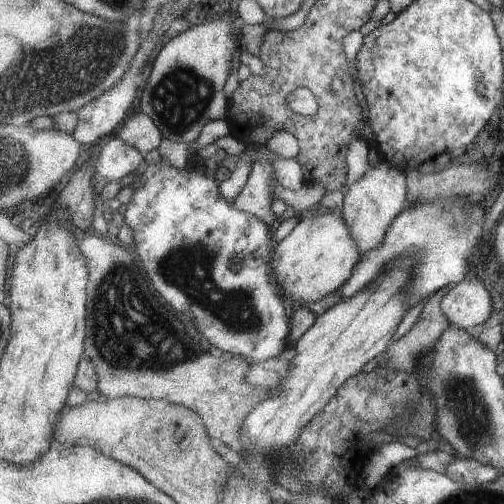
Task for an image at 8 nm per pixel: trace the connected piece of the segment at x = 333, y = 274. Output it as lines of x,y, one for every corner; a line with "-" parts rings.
338,210
319,211
300,218
296,227
273,248
272,272
275,282
283,289
285,298
291,298
295,307
307,302
317,302
327,294
341,290
351,278
354,268
361,260
358,243
351,234
349,223

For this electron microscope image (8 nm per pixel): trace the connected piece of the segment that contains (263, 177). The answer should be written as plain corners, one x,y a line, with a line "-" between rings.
261,159
255,164
249,175
245,188
233,200
233,204
240,211
248,212
260,218
271,230
275,230
281,218
273,212
274,188
279,185
276,180
275,169
269,160

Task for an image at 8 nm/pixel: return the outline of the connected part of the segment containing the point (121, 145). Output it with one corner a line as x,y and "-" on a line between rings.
121,137
113,138
101,149
96,159
97,174
104,176
107,182
123,178
127,174
135,173
144,158
138,148
127,144

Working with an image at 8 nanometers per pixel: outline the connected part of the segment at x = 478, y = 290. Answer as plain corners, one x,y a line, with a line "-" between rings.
479,277
473,280
463,280
455,286
443,297
442,309
451,324
457,329
463,329
467,332
477,332
485,324
493,318
494,296
489,288
489,284
480,281

